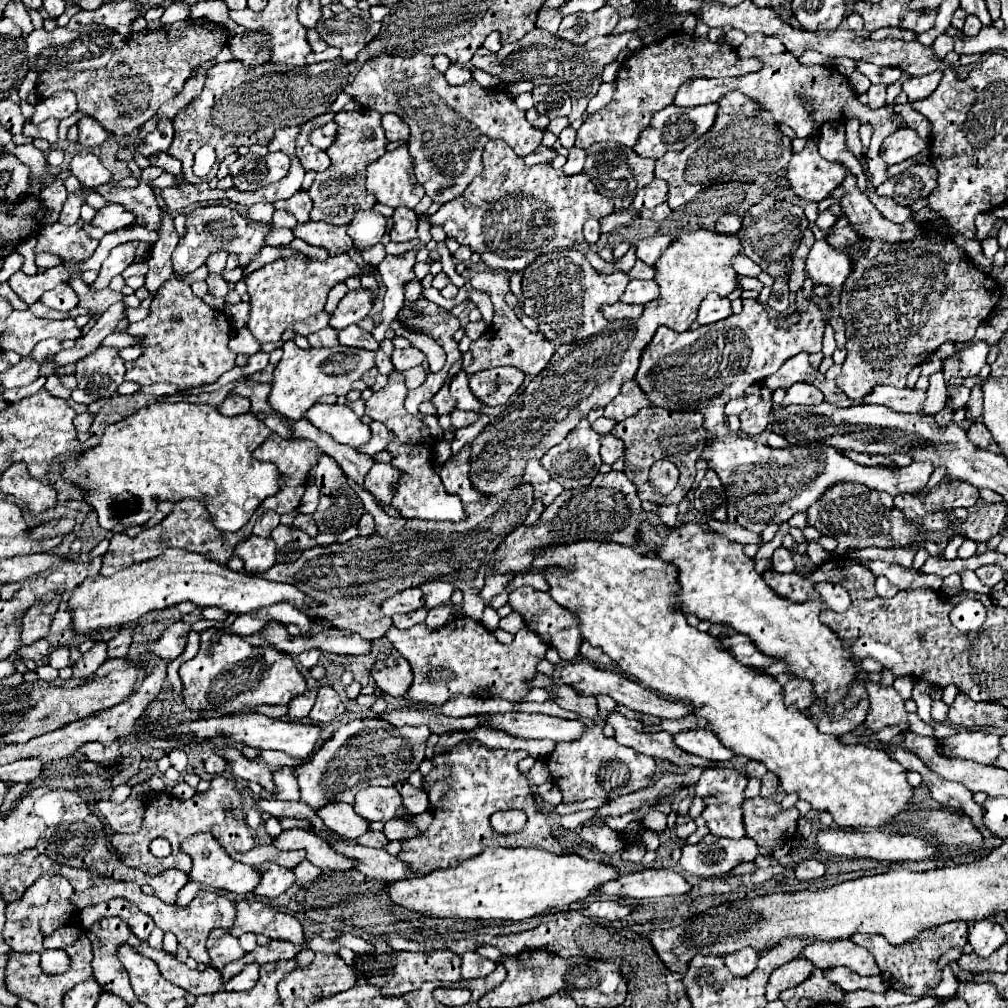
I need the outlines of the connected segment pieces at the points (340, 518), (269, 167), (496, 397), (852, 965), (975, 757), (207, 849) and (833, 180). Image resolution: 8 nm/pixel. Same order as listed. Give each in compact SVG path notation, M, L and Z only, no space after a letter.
M327 455L319 457L319 463L315 467L315 485L321 491L321 499L319 499L317 511L313 513L319 533L335 533L335 535L339 535L339 533L343 533L349 527L359 523L361 515L365 513L363 503L359 501L355 491L347 485L347 477L345 477L345 473L341 471L341 467L337 465L337 461L333 457L327 457Z
M281 151L267 153L265 157L247 153L229 165L229 175L233 177L233 187L237 191L255 191L281 181L289 173L289 165L291 157Z
M495 367L469 377L471 393L487 407L503 405L523 383L525 373L517 367Z
M849 939L841 941L819 941L815 945L805 947L803 957L811 959L819 969L843 965L855 971L857 975L879 975L879 967L875 959L859 945Z
M959 729L955 735L939 739L939 753L945 757L971 759L975 763L991 763L1001 753L999 751L999 735Z
M207 833L205 835L189 837L187 841L183 841L181 843L181 851L193 859L193 867L191 867L191 873L189 873L191 881L203 883L203 885L213 887L213 889L223 889L223 891L239 893L239 895L251 893L251 889L255 889L255 883L259 883L259 873L253 867L233 861L225 853L225 849L221 849L221 845L211 835L207 835Z
M813 129L807 137L807 145L791 157L785 167L785 177L791 191L805 201L823 201L841 187L847 177L847 167L839 161L827 161L817 151L819 129Z

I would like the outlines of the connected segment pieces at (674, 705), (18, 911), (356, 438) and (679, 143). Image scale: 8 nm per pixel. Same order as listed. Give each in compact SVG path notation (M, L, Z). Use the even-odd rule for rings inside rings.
M575 661L575 663L567 663L561 667L561 679L565 681L565 685L571 685L579 695L585 695L585 697L597 697L597 695L609 695L611 699L617 701L617 705L625 705L627 709L631 711L637 711L637 713L645 713L645 715L655 715L655 717L661 717L661 719L681 719L681 717L687 717L695 711L695 707L691 703L685 703L685 701L669 701L669 699L663 699L659 695L655 695L653 691L641 687L639 683L627 679L625 675L621 673L613 673L613 671L603 671L603 669L597 669L593 663L589 661Z
M41 875L21 899L7 905L7 923L3 929L3 939L11 947L11 951L31 953L43 949L43 939L51 935L59 925L71 925L75 909L69 901L73 889L71 883L61 875Z
M315 403L303 413L303 419L307 419L317 429L329 433L335 441L345 443L353 449L359 449L371 437L369 425L365 425L347 405Z
M717 103L703 105L703 107L691 107L691 109L681 109L681 107L669 105L653 115L649 127L641 131L639 141L633 147L633 151L639 153L641 157L651 157L651 159L659 159L667 151L683 151L697 137L707 133L707 129L711 129L711 125L715 121L715 111L717 111Z

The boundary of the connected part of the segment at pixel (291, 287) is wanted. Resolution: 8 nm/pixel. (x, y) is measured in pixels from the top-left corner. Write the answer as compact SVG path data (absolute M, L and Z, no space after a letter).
M347 253L327 257L325 261L317 261L311 257L307 257L307 259L287 257L287 259L277 259L273 263L267 263L265 267L253 271L245 279L247 293L251 297L249 299L251 319L247 323L247 329L261 343L279 341L283 331L291 323L307 319L309 315L323 311L325 299L337 283L343 283L345 279L361 275L361 273L363 273L363 269Z

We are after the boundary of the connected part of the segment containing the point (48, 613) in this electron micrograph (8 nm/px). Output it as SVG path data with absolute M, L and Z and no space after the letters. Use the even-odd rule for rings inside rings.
M61 597L53 599L51 603L35 603L31 609L27 609L27 613L23 615L23 629L21 629L21 643L23 645L31 645L33 641L41 639L47 635L53 617L57 613Z

